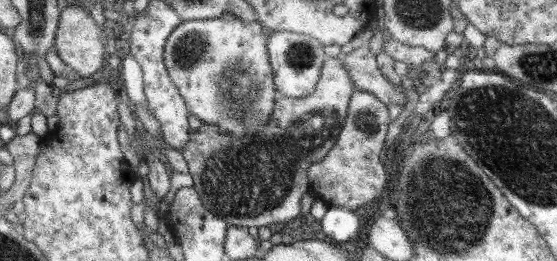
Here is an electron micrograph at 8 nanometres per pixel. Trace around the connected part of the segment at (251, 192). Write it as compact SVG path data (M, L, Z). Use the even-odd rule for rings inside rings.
M329 59L321 71L321 81L314 93L304 98L292 98L279 94L274 114L254 134L242 139L222 134L216 124L202 124L199 130L190 131L190 140L184 146L183 156L193 177L193 187L202 205L221 217L229 226L243 228L262 227L270 223L286 223L291 219L302 219L302 199L310 195L310 166L322 161L337 143L349 113L349 103L356 90L341 59Z

